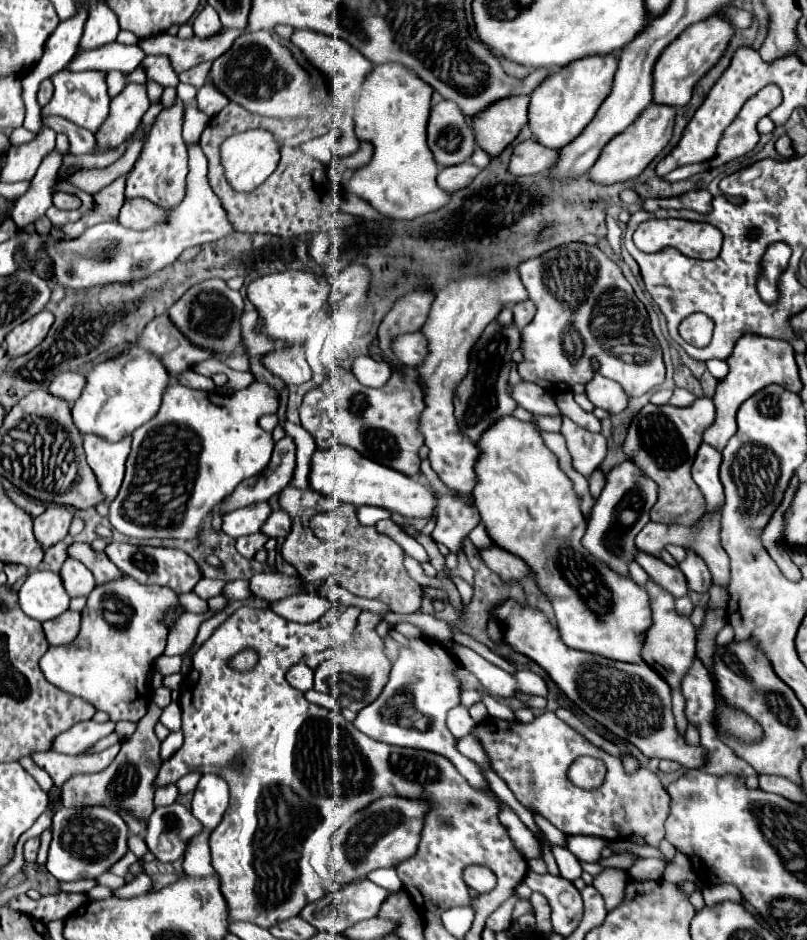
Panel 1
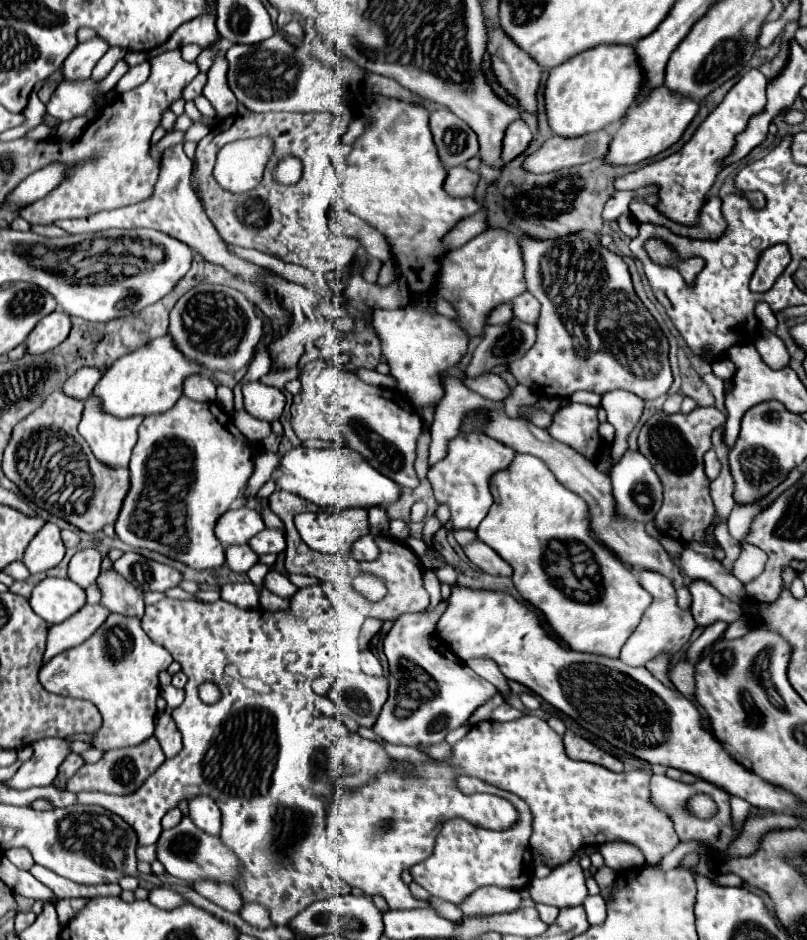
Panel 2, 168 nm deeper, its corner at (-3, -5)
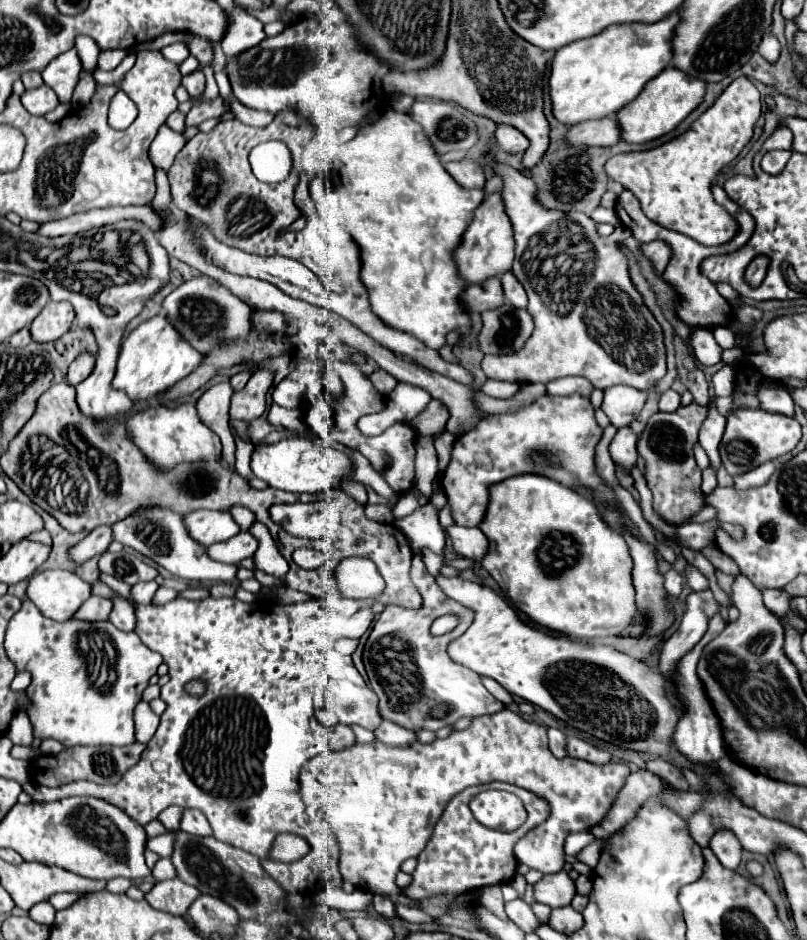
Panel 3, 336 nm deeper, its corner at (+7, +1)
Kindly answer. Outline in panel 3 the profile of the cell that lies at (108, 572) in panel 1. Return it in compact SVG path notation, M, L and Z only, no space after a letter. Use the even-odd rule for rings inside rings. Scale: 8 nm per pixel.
M112 598L114 602L114 610L110 614L110 622L124 632L132 632L136 628L136 616L134 616L134 608L124 600L124 598Z

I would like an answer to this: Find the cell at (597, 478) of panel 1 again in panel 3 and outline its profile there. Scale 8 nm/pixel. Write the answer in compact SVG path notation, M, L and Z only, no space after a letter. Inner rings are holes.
M612 386L604 390L602 410L616 428L630 424L646 404L648 394L630 386Z

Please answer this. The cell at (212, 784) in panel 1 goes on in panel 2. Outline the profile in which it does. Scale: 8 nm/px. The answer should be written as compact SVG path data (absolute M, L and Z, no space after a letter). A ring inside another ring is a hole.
M210 796L192 798L190 800L190 816L192 816L192 822L200 830L204 830L204 832L208 832L212 836L220 834L222 812L220 812L220 808L218 808L214 798L210 798Z

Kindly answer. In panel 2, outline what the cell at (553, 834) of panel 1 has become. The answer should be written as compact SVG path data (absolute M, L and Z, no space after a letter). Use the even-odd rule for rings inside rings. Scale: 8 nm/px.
M580 848L572 856L572 860L554 868L550 876L546 876L542 880L532 878L528 884L532 900L550 904L556 908L582 904L584 898L588 896L588 890L586 890L584 872L580 868L580 858L582 858L582 854L592 854L592 852L594 852L594 848Z

